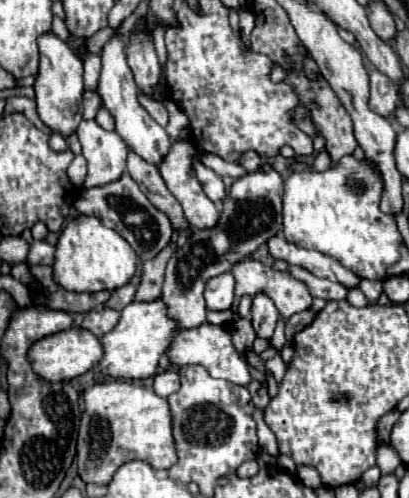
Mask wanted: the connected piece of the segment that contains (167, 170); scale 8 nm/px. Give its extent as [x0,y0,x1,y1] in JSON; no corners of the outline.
[160,141,218,229]

